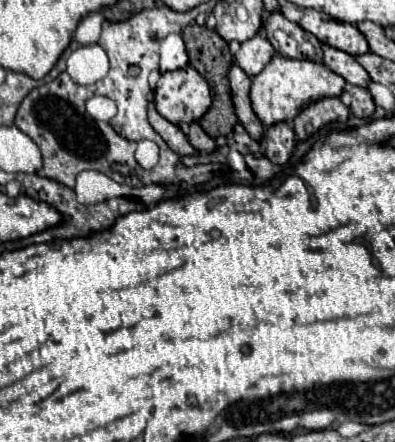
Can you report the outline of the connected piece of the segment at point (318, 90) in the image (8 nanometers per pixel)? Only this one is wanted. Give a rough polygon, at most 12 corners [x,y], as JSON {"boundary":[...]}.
{"boundary":[[275,54],[251,80],[265,126],[291,122],[347,82],[321,62]]}

